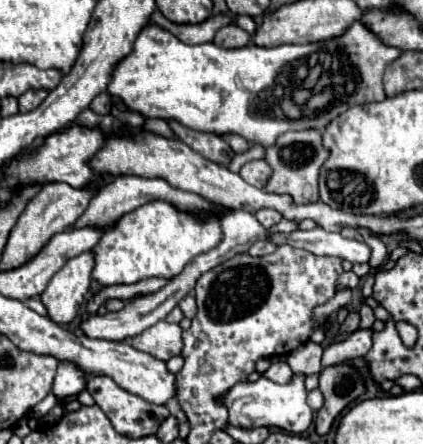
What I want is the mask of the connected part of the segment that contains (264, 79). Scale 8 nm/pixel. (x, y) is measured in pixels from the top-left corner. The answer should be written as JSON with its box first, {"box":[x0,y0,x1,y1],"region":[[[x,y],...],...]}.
{"box":[109,23,399,147],"region":[[[149,23],[137,35],[133,51],[115,65],[109,93],[121,97],[131,111],[137,111],[145,117],[175,119],[189,129],[215,135],[237,133],[251,145],[269,147],[285,131],[323,129],[331,119],[345,113],[347,107],[381,101],[385,97],[381,85],[385,65],[395,61],[399,55],[399,49],[385,47],[379,37],[361,23],[355,23],[341,37],[329,41],[307,45],[285,43],[277,47],[259,47],[255,43],[249,43],[241,49],[223,49],[215,43],[187,45],[167,29]]]}

